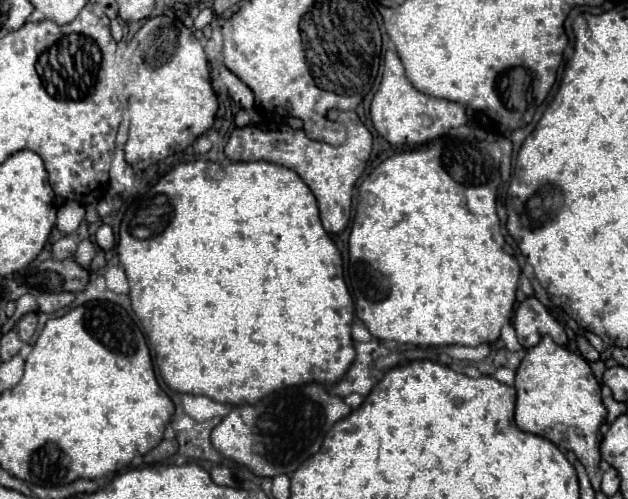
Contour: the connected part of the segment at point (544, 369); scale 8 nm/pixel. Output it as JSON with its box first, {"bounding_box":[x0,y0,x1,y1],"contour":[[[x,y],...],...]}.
{"bounding_box":[516,336,606,476],"contour":[[[544,336],[516,370],[516,426],[548,438],[556,446],[570,450],[586,466],[592,476],[600,468],[600,426],[606,418],[600,383],[588,362],[579,354],[558,346],[550,336]]]}

